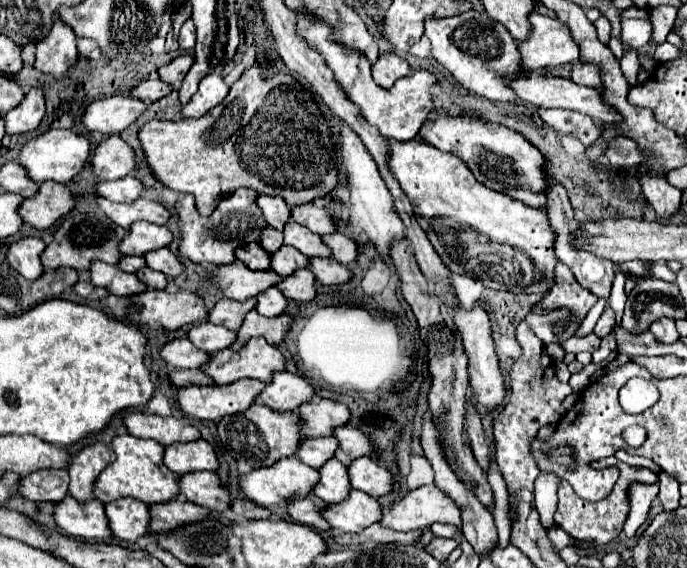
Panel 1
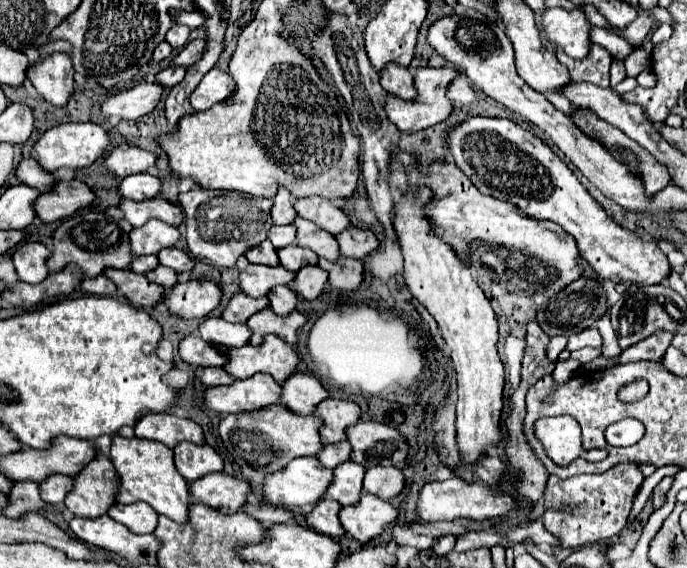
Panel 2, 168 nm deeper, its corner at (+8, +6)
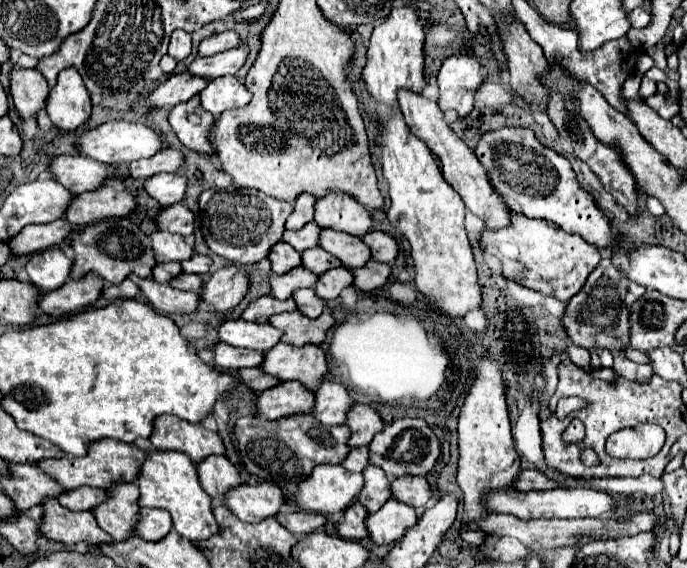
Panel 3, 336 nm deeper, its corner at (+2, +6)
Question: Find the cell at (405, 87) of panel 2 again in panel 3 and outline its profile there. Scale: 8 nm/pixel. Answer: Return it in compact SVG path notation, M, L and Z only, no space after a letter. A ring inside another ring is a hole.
M401 90L401 94L399 94L399 106L403 110L405 122L411 128L411 132L415 136L419 136L423 142L427 142L431 146L433 154L439 156L441 166L443 166L443 176L455 188L455 192L461 196L465 208L471 210L475 216L479 216L489 230L499 230L499 228L509 226L511 224L511 220L509 220L509 208L503 202L503 198L489 184L485 166L477 160L477 156L473 154L473 150L469 150L469 146L445 124L443 112L437 106L437 102L427 100L423 94L413 94L409 90Z

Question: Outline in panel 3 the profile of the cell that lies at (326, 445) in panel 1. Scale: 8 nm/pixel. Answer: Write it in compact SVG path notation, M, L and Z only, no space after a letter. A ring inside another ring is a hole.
M353 448L343 466L351 472L363 472L365 466L369 466L369 448Z

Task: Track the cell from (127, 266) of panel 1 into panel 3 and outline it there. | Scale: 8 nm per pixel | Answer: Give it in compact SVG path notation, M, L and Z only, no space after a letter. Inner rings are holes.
M131 218L97 222L93 226L87 226L83 232L75 234L71 248L75 250L75 264L71 270L73 280L81 280L87 272L97 272L103 276L107 284L121 284L129 274L151 278L151 270L153 270L153 278L165 284L183 272L181 264L175 262L157 264L149 236Z

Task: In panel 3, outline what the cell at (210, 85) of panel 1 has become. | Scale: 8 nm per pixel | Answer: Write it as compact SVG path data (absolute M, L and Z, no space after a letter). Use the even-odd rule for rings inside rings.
M235 76L211 80L209 86L199 96L201 96L201 106L207 112L211 112L215 118L219 118L225 110L241 108L251 100L251 92Z

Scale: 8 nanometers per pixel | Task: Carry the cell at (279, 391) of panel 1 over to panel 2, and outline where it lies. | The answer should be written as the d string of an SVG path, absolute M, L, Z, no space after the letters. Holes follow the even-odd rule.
M295 372L281 386L279 404L295 414L313 414L313 408L323 398L327 398L327 390L315 376Z

